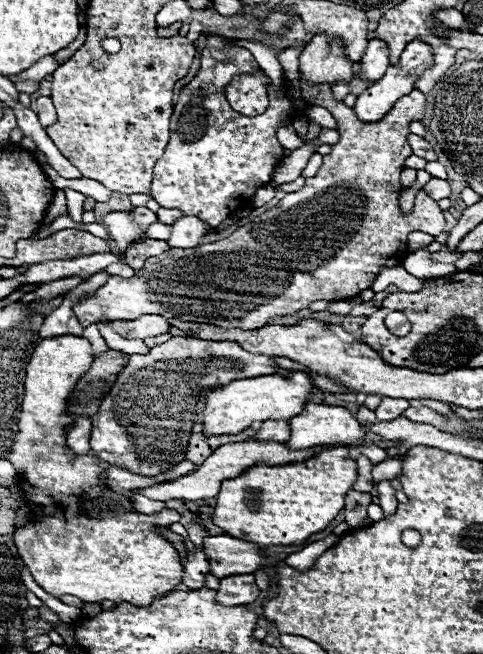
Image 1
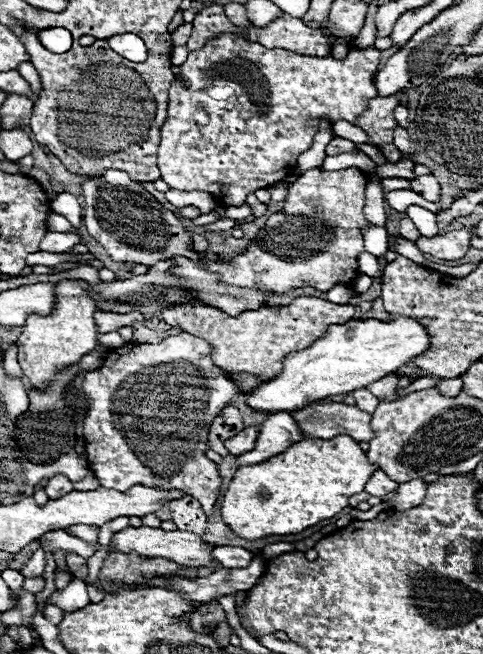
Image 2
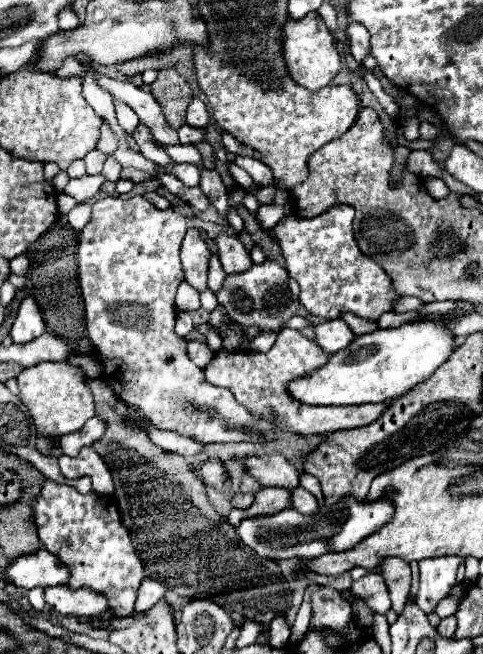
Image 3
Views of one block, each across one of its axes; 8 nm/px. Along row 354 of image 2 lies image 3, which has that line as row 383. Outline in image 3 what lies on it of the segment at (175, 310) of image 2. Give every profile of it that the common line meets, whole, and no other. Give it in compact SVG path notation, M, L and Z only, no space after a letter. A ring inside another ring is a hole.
M284 328L278 334L276 344L272 346L270 352L266 354L248 352L248 350L230 352L222 348L220 352L216 352L212 364L208 364L204 374L210 384L228 388L242 406L250 408L252 412L258 412L258 416L270 416L270 420L274 420L274 424L278 424L280 430L290 430L302 436L312 436L312 434L324 436L338 430L368 426L374 420L378 420L378 416L384 414L390 402L362 404L362 406L334 406L334 408L318 408L318 406L310 408L306 404L294 404L294 400L290 400L290 394L286 392L286 384L306 372L314 372L314 368L320 368L324 362L326 362L326 352L322 352L322 348L314 344L314 340L304 338L298 330Z

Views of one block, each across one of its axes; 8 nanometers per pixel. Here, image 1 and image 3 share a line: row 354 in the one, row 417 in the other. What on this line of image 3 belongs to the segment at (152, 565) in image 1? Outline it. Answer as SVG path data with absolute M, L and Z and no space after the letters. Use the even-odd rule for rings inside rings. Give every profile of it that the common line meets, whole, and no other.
M38 362L32 368L24 368L18 374L20 400L30 410L36 430L50 440L58 440L64 434L78 432L86 420L94 416L92 392L84 384L84 372L68 362Z

